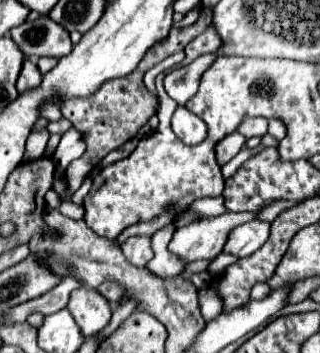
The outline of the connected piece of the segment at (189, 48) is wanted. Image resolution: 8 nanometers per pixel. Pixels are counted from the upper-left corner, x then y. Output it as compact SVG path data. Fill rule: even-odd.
M208 25L204 33L200 33L196 39L192 39L186 45L186 57L182 63L178 63L178 67L186 67L190 65L196 57L200 57L202 53L216 53L222 47L222 39L218 39L218 33L214 29L214 25Z

